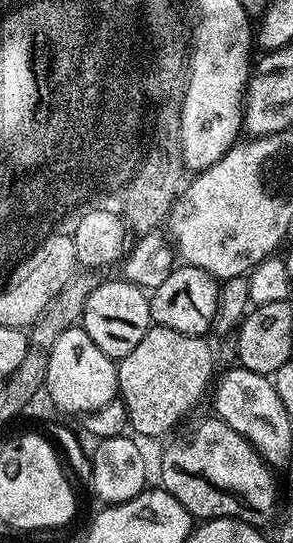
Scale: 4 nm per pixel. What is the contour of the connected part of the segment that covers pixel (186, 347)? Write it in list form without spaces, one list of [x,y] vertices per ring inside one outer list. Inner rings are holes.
[[[152,325],[137,348],[129,356],[118,359],[118,397],[127,412],[130,429],[132,426],[140,439],[169,433],[202,400],[207,385],[209,390],[215,358],[207,340],[198,334],[182,334],[173,332],[173,328]]]

